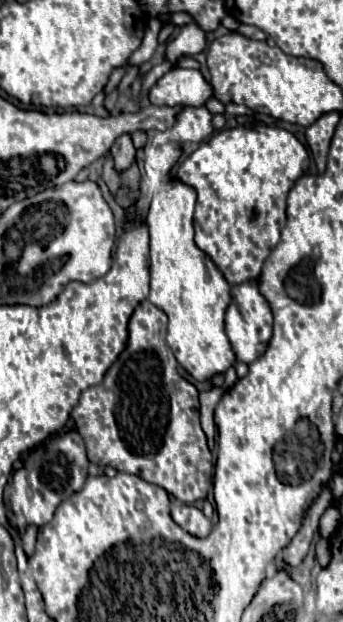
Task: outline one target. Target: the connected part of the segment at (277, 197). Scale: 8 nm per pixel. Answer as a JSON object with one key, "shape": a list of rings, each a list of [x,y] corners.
{"shape":[[[256,124],[223,129],[204,141],[190,157],[182,161],[176,175],[198,191],[194,213],[196,245],[212,257],[216,267],[224,273],[228,283],[244,283],[258,279],[264,259],[270,255],[280,239],[280,229],[286,223],[286,197],[294,181],[310,167],[304,145],[286,129]]]}

